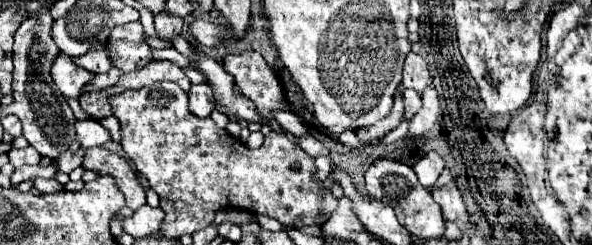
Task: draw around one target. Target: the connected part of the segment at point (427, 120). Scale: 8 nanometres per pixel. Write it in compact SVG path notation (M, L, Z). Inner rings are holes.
M434 85L426 87L426 91L422 93L422 101L424 101L422 109L410 119L410 131L408 131L410 137L426 137L442 115L440 97Z

